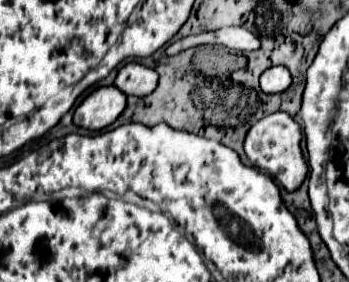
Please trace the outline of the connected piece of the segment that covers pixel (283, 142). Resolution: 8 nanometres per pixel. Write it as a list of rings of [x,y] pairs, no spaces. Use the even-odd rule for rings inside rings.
[[[278,111],[278,113],[266,115],[256,125],[252,125],[252,129],[246,133],[246,139],[244,139],[244,151],[246,151],[248,161],[254,167],[264,169],[286,191],[296,191],[308,173],[308,165],[300,149],[300,139],[302,139],[302,133],[300,133],[298,123],[288,113]]]

